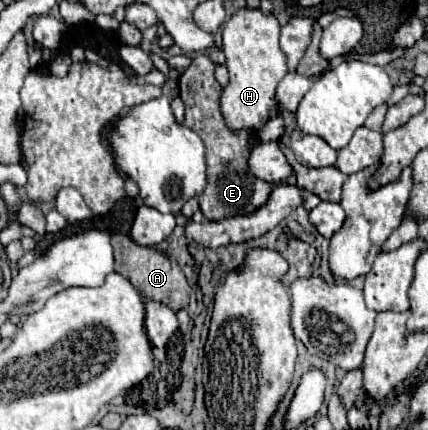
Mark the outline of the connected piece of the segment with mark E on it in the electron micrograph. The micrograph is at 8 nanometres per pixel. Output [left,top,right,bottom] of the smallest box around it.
[178,55,272,221]

